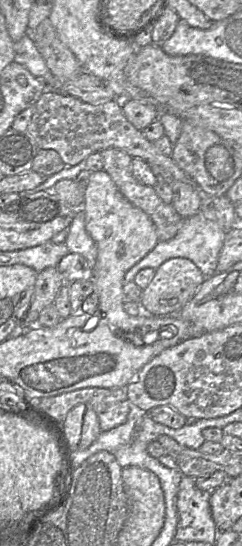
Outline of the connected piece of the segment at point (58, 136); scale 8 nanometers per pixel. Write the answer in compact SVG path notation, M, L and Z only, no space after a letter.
M46 89L33 105L27 132L34 139L39 149L55 150L66 166L77 165L90 154L108 148L125 151L132 158L140 158L149 165L158 165L170 172L175 180L192 182L188 174L182 170L171 156L164 155L153 142L145 138L141 130L127 120L121 102L110 100L91 104L77 97L54 89Z

